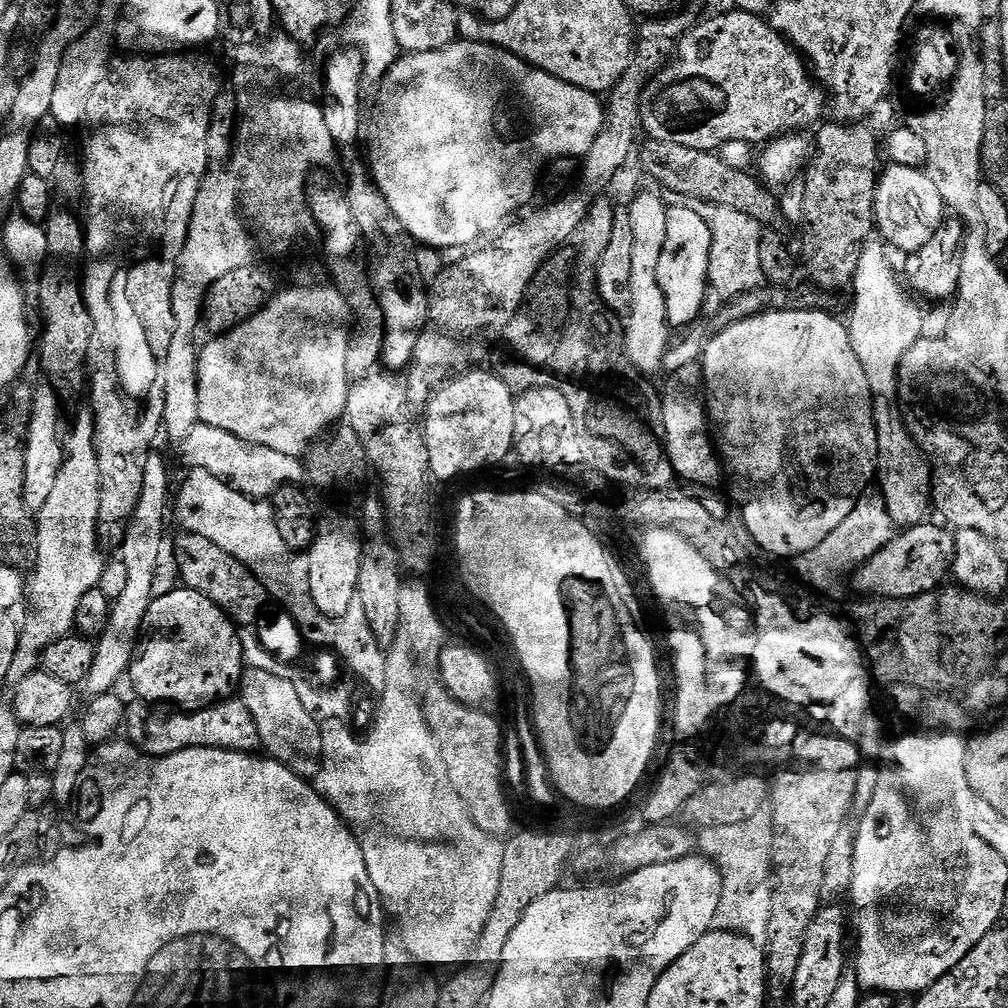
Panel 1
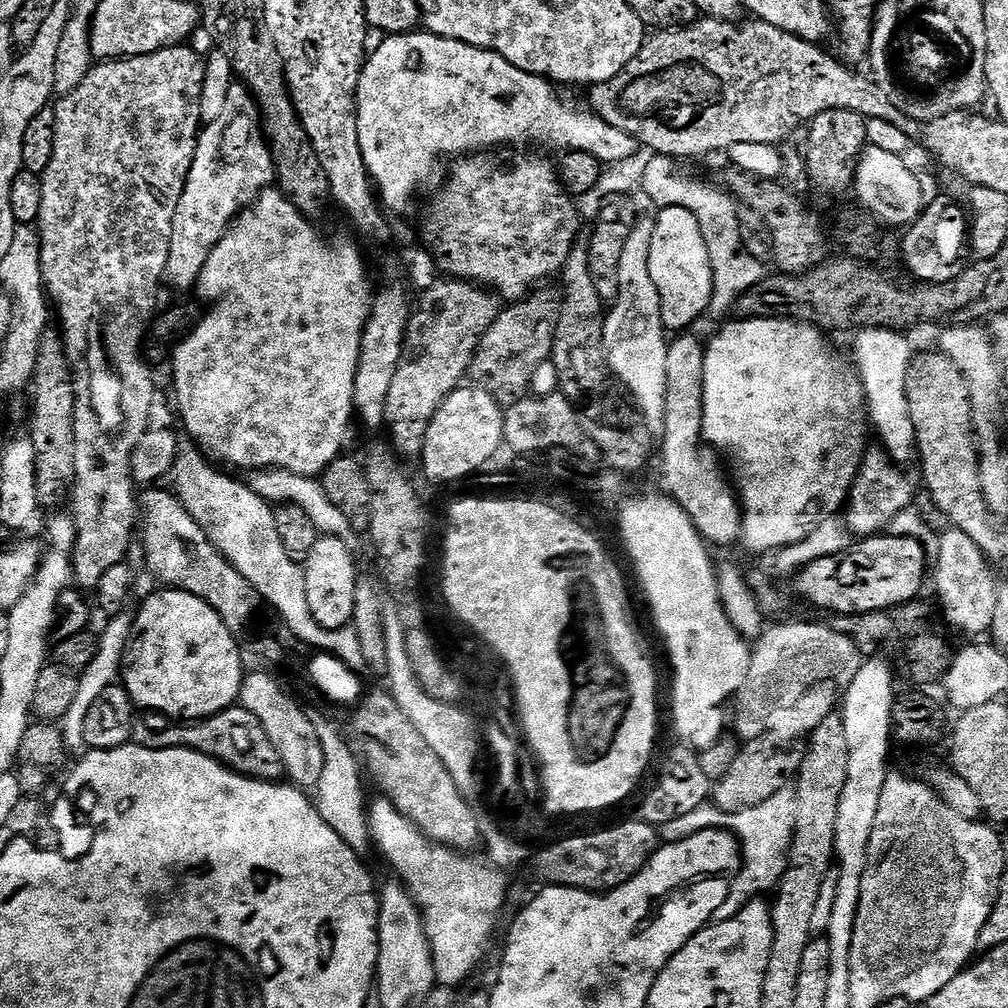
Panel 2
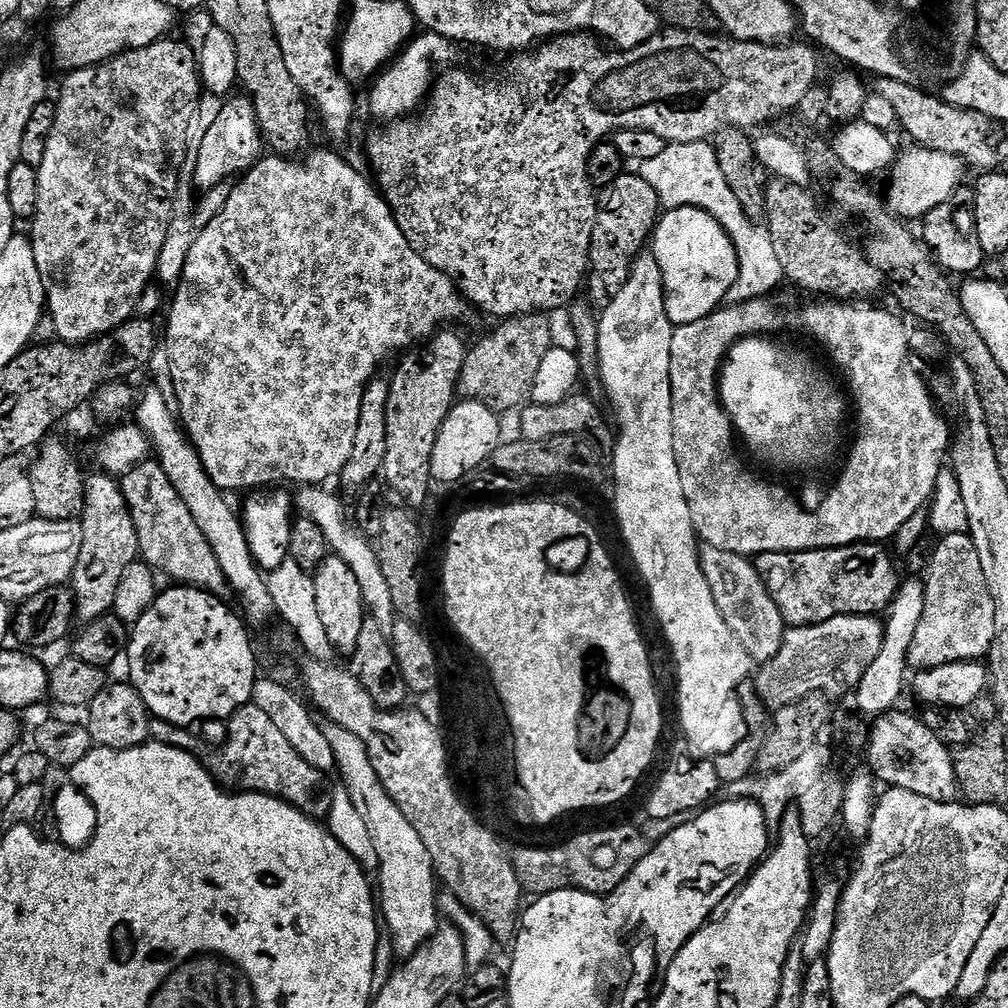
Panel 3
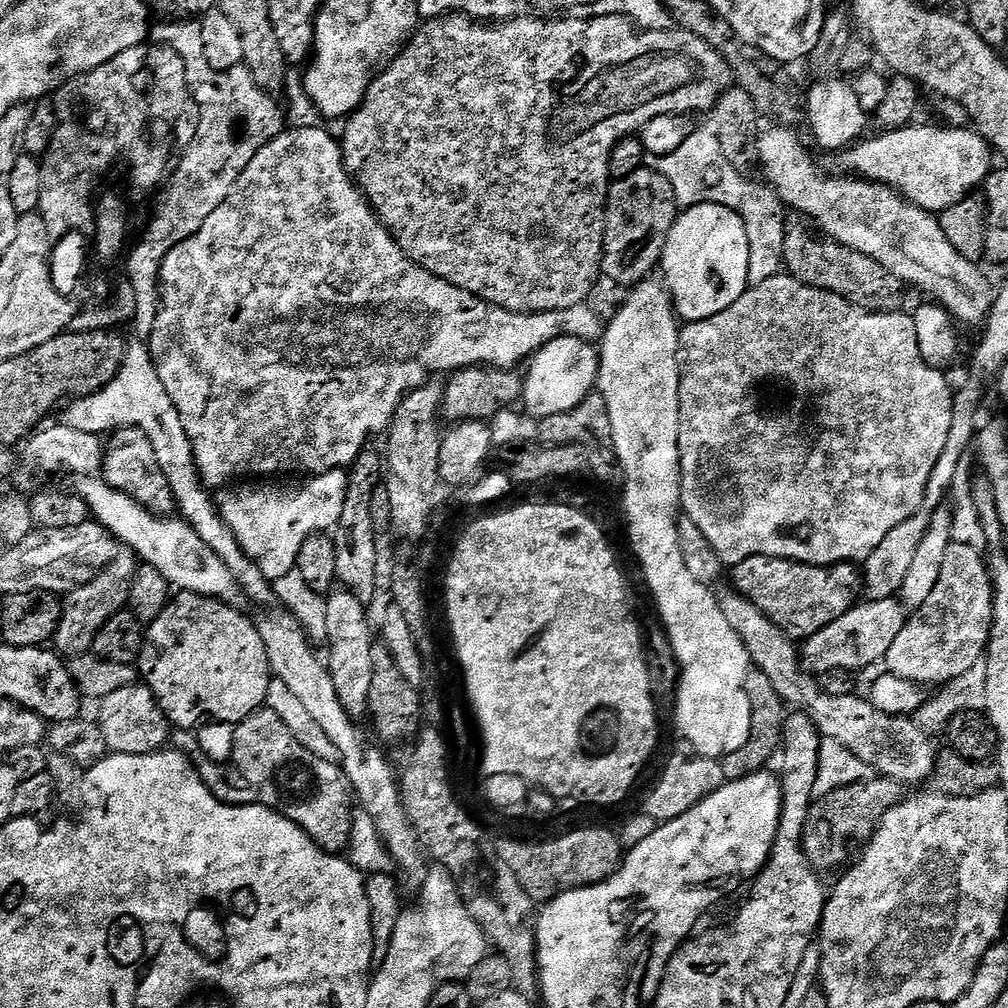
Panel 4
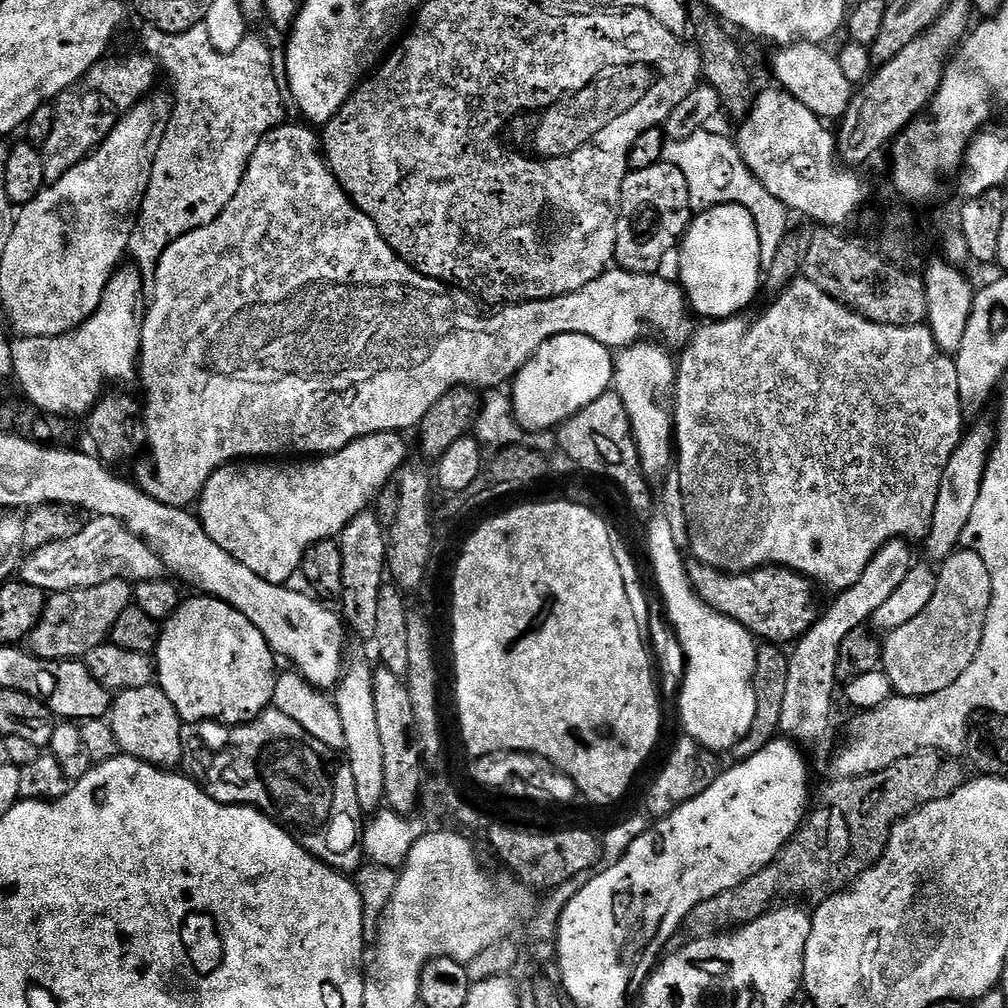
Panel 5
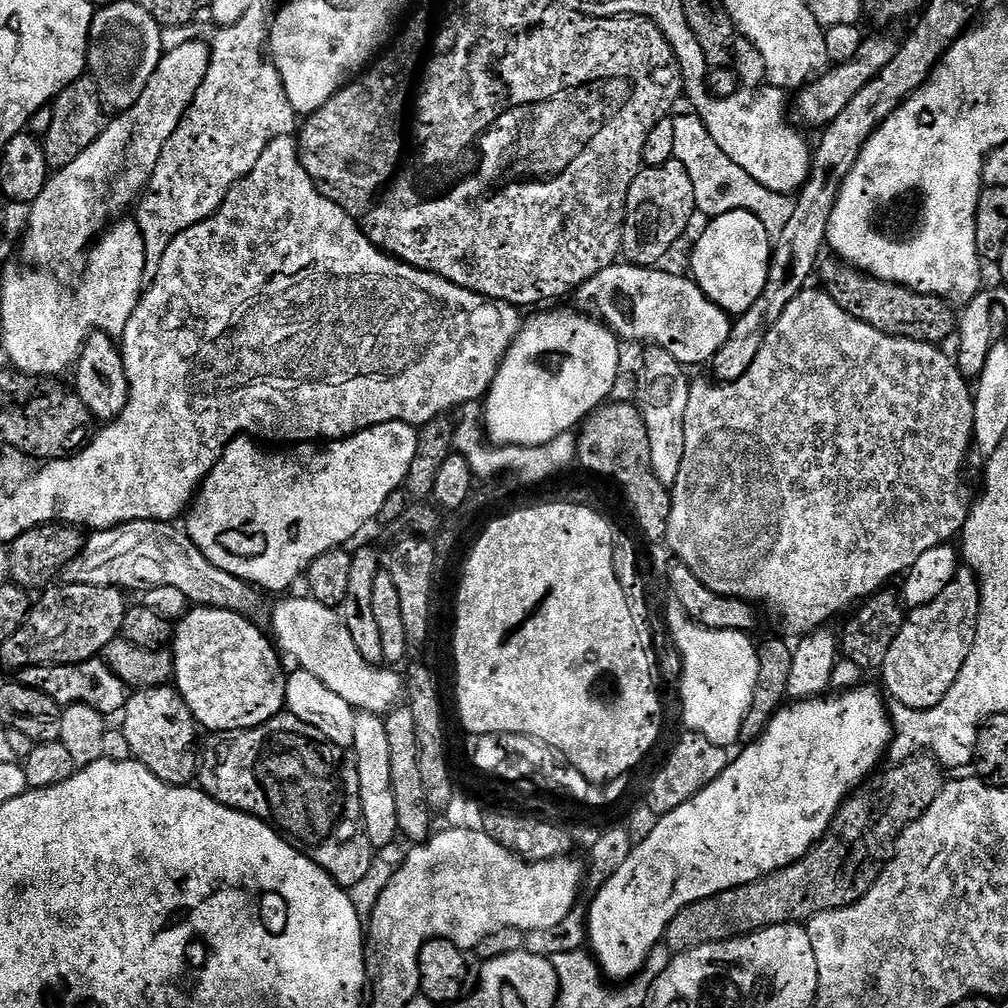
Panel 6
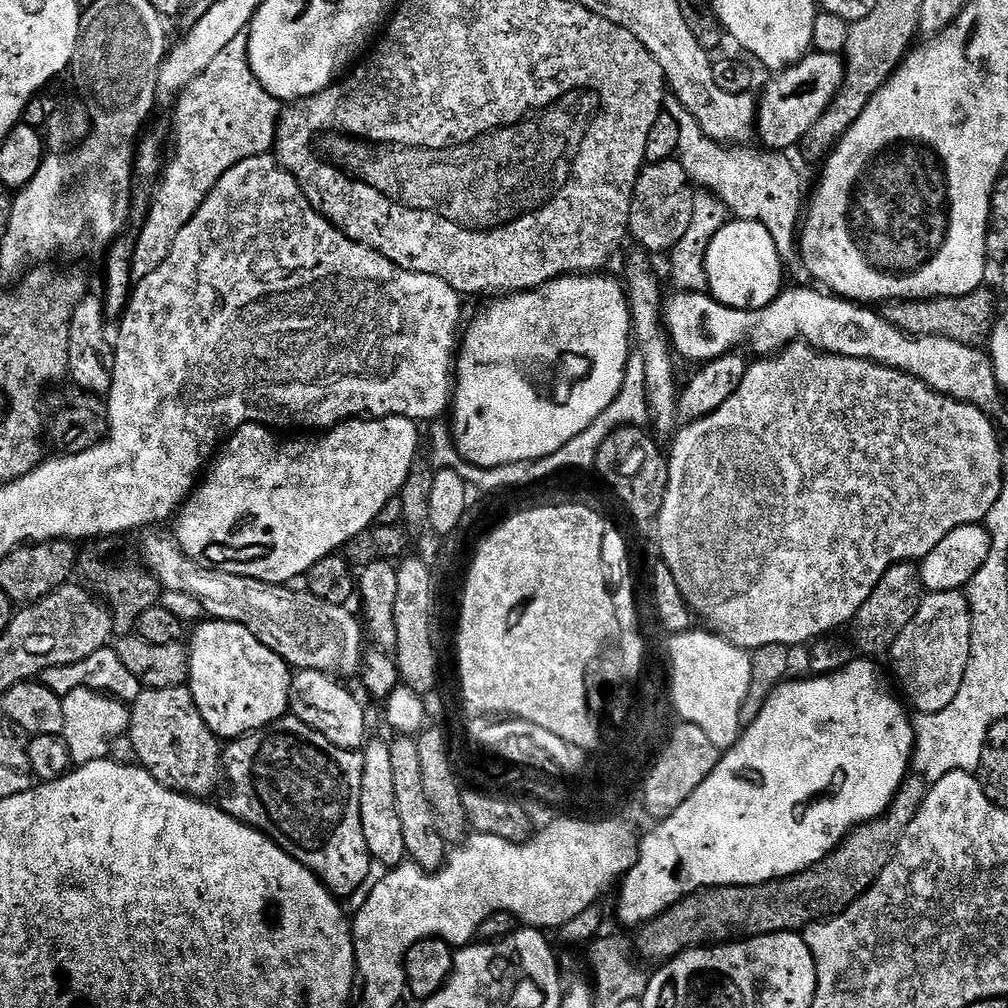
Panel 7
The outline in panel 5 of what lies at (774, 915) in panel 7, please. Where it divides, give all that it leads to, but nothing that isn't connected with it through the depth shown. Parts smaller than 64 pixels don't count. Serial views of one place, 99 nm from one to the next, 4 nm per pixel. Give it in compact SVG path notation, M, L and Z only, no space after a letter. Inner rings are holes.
M917 752L915 756L902 758L893 767L878 770L874 774L855 776L849 780L833 779L832 784L825 786L820 801L817 804L815 801L800 829L792 835L791 842L778 853L776 859L771 860L758 874L746 878L746 882L742 882L734 890L726 890L722 894L714 894L714 898L698 902L698 906L694 906L694 910L690 910L690 914L684 919L683 931L692 940L723 936L725 932L745 928L781 902L800 902L803 896L811 902L819 902L837 896L845 888L855 884L867 868L873 868L884 857L888 836L899 820L906 819L910 813L930 802L954 794L954 790L966 783L966 775L956 763L955 759L939 752Z

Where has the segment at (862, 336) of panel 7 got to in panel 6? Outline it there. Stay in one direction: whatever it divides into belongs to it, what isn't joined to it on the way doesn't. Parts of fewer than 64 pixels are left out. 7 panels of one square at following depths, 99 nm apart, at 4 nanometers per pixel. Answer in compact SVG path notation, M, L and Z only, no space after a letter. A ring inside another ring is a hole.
M614 263L576 289L575 307L591 314L625 341L645 340L645 345L666 350L666 354L685 366L707 365L718 350L722 350L722 342L726 342L730 334L729 313L710 302L695 280L662 269L660 266L643 268L641 264ZM624 296L628 296L628 316L624 313Z

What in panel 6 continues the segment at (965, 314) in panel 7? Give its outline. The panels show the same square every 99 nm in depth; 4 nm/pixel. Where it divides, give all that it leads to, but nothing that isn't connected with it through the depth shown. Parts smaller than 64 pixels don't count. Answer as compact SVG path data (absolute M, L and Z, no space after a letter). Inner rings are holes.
M821 259L818 265L818 280L823 291L846 314L856 320L866 322L866 326L874 326L887 336L910 338L918 342L926 342L937 346L943 345L943 340L953 339L958 328L958 316L947 299L938 296L929 296L923 292L916 292L912 288L903 288L901 284L890 284L885 280L876 280L874 277L859 272L857 268L849 268L839 259Z

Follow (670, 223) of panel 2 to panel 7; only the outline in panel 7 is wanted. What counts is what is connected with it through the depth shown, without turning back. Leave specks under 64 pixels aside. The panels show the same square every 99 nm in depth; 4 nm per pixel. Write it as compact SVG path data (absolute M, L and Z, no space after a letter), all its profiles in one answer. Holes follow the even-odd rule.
M729 219L714 234L706 250L707 291L722 306L755 310L770 306L782 291L785 261L780 256L769 230L754 220Z

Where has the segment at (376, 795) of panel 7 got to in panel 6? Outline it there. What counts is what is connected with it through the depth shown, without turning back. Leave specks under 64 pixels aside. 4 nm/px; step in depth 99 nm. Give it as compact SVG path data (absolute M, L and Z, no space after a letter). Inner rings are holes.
M357 711L354 722L354 742L350 749L358 770L360 817L364 819L364 833L376 850L390 847L400 836L398 813L394 803L394 786L390 782L390 745L388 745L384 722L383 715Z

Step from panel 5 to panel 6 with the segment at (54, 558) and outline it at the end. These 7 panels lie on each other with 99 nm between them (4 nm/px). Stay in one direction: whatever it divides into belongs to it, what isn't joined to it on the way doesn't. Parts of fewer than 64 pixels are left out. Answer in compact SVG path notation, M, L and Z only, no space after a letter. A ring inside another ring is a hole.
M139 520L129 524L120 524L116 528L96 530L84 541L84 548L62 569L64 584L81 584L91 588L118 588L129 593L143 593L146 588L154 586L175 586L182 590L193 605L201 608L221 608L231 612L239 612L241 616L251 617L252 611L260 604L261 593L247 580L239 580L234 574L226 574L226 570L218 570L188 536L183 527L162 520Z

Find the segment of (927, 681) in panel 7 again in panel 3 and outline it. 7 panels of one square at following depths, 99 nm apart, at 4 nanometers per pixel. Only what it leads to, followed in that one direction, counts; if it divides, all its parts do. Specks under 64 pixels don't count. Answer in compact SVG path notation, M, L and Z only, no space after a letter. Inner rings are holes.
M960 532L950 533L937 546L932 565L928 568L924 586L926 606L908 651L908 663L916 670L963 660L980 662L992 650L996 637L994 598L990 594L990 586L986 584L986 574L982 574L982 558L978 558L972 537Z

